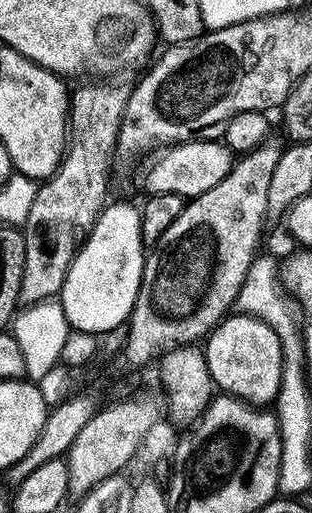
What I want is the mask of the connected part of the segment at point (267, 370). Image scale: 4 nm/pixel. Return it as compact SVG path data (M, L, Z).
M230 314L208 334L203 350L214 388L254 405L269 405L277 398L283 377L283 349L279 337L263 320L242 314Z

